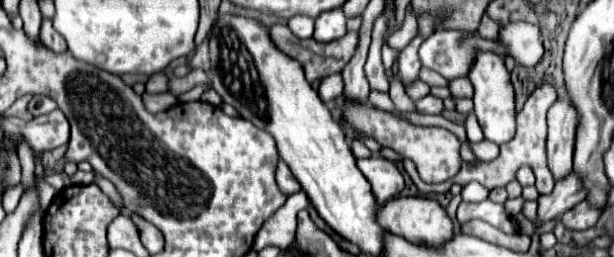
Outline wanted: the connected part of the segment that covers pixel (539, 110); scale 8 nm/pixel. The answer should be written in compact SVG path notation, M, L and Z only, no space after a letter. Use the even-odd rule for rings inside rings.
M540 85L526 101L524 109L516 115L516 135L514 139L510 139L508 143L500 145L500 155L494 161L476 161L476 163L468 163L462 161L462 167L458 171L458 175L454 179L450 179L450 183L458 183L458 185L466 185L470 181L478 181L480 185L484 185L486 189L494 189L494 187L506 187L510 181L516 179L516 171L522 165L530 165L530 169L536 175L536 187L540 195L546 195L552 191L554 187L554 179L550 177L548 169L546 169L546 113L552 107L552 103L556 101L556 89L552 85Z

